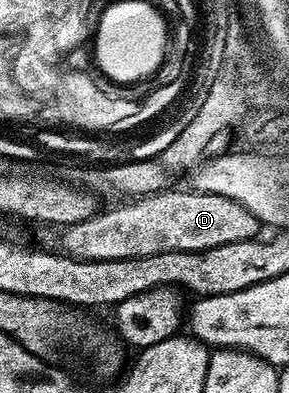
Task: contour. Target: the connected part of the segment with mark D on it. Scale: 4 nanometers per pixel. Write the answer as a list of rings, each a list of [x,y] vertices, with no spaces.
[[[177,190],[139,197],[126,202],[125,207],[64,226],[62,250],[76,259],[132,259],[161,251],[209,251],[260,234],[261,222],[245,204],[225,196]]]

